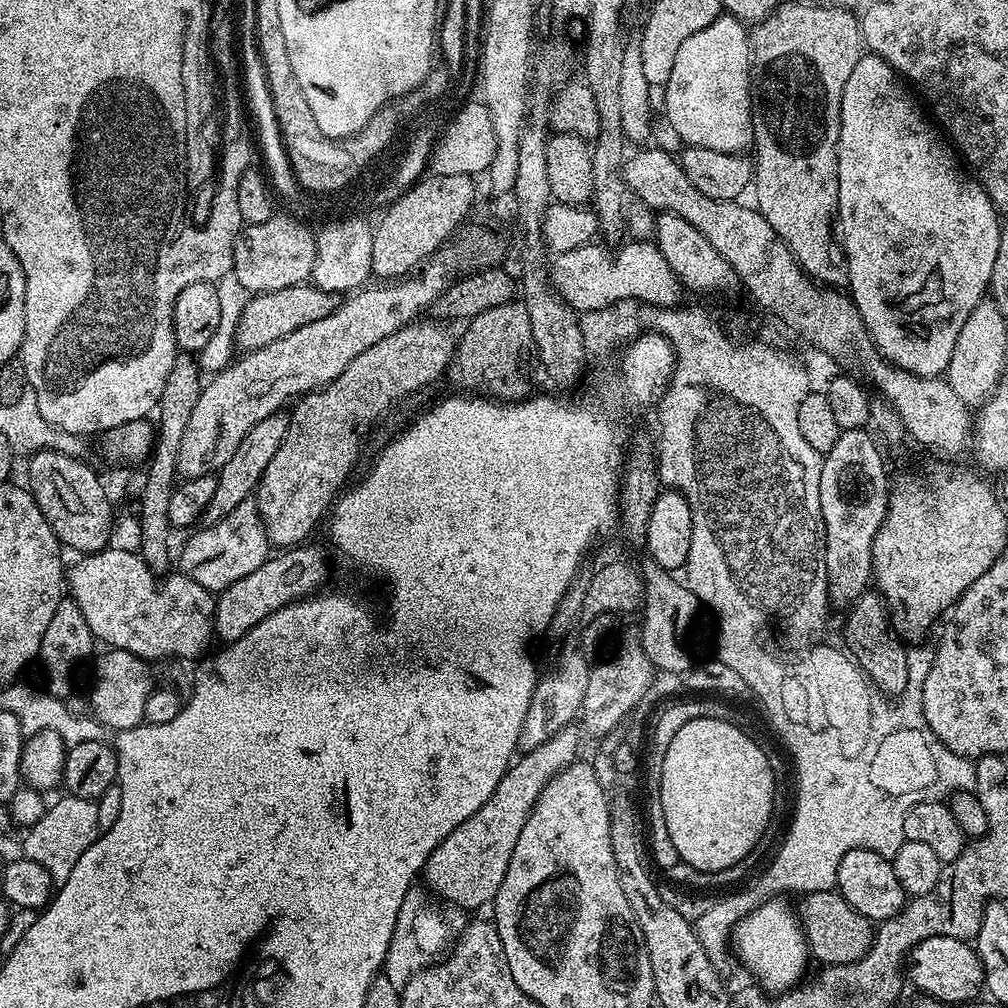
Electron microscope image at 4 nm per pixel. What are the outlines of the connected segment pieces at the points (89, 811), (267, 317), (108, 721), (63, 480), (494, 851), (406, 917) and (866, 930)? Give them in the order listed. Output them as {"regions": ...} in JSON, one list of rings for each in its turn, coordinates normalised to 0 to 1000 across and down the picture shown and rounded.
{"regions":[[[[65,788],[52,797],[33,819],[27,822],[22,841],[23,850],[46,860],[52,873],[63,877],[73,863],[74,855],[94,835],[100,824],[97,819],[97,804],[94,795]]],[[[309,280],[293,282],[284,288],[253,291],[234,321],[233,344],[251,349],[268,339],[276,339],[276,335],[284,335],[284,331],[292,331],[292,327],[308,323],[308,319],[313,319],[315,315],[323,315],[323,312],[327,312],[334,301],[334,291],[319,288]]],[[[108,642],[107,647],[103,647],[99,652],[94,652],[95,660],[91,663],[91,684],[87,687],[87,698],[91,701],[90,709],[97,717],[103,719],[112,727],[121,724],[129,724],[135,722],[139,718],[144,717],[143,705],[145,704],[145,696],[149,692],[149,688],[153,686],[153,678],[151,679],[151,667],[148,656],[143,655],[140,651],[129,649],[120,643]]],[[[42,446],[31,449],[28,456],[28,477],[26,483],[31,488],[42,514],[50,518],[54,530],[64,545],[72,544],[75,550],[99,548],[108,543],[111,532],[111,500],[107,488],[95,468],[87,460],[82,460],[79,452],[62,450],[58,446]]],[[[574,721],[556,722],[542,736],[513,749],[504,759],[504,767],[498,772],[498,776],[490,780],[490,788],[486,788],[486,792],[482,792],[480,799],[470,808],[466,808],[466,812],[462,812],[458,819],[446,823],[446,827],[438,831],[437,838],[429,844],[427,851],[421,857],[419,866],[419,873],[422,873],[420,876],[438,894],[449,893],[456,901],[476,901],[479,897],[480,900],[487,898],[494,887],[494,879],[498,879],[498,871],[502,871],[502,859],[506,859],[506,847],[510,847],[514,827],[518,827],[518,819],[522,819],[522,812],[526,812],[538,784],[558,763],[572,757],[574,750],[571,749],[575,746],[575,730],[577,731],[577,726]]],[[[410,879],[403,887],[399,903],[395,903],[395,915],[391,915],[391,927],[387,927],[387,942],[383,942],[379,961],[379,966],[387,970],[393,980],[400,981],[411,966],[426,959],[449,936],[450,924],[444,914],[444,905],[439,900],[443,901],[428,884],[420,880]]],[[[826,883],[824,885],[804,885],[797,890],[798,893],[792,897],[792,908],[794,910],[794,920],[798,922],[798,929],[802,932],[802,938],[807,949],[810,948],[817,958],[826,956],[842,956],[848,952],[853,952],[863,942],[867,932],[866,914],[860,913],[855,907],[851,907],[851,903],[847,903],[847,899],[843,899],[843,895],[839,895],[839,891],[835,891],[832,885]]]]}

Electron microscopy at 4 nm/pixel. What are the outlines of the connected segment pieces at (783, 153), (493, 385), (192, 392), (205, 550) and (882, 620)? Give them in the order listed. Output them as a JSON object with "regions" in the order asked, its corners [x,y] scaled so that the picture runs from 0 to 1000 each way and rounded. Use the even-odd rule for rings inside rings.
{"regions":[[[[776,2],[769,10],[753,21],[745,29],[744,43],[746,45],[746,74],[744,76],[744,90],[746,93],[746,143],[750,147],[748,154],[748,190],[750,187],[750,209],[768,224],[772,236],[776,236],[778,243],[788,252],[792,264],[799,272],[805,274],[814,284],[837,284],[841,281],[841,255],[837,252],[834,239],[831,237],[831,141],[833,140],[833,114],[835,113],[835,93],[839,89],[839,81],[851,65],[853,57],[858,55],[859,45],[857,35],[853,29],[853,22],[848,11],[840,8],[816,8],[809,2],[802,4],[782,4]]],[[[505,300],[498,304],[490,304],[490,308],[478,308],[470,316],[463,318],[460,330],[455,330],[450,354],[450,367],[456,372],[463,388],[481,395],[497,399],[511,399],[521,396],[529,388],[528,372],[534,369],[534,354],[530,327],[526,327],[526,312],[522,312],[519,300]]],[[[177,351],[173,355],[173,363],[169,363],[169,375],[165,375],[165,383],[161,383],[161,395],[159,396],[157,402],[157,414],[159,413],[159,421],[157,417],[157,424],[153,429],[153,443],[149,455],[145,460],[145,482],[141,486],[141,490],[137,494],[137,500],[139,500],[139,541],[137,541],[137,547],[141,555],[148,560],[153,565],[160,565],[167,560],[167,528],[172,527],[171,519],[167,516],[167,511],[169,510],[169,494],[171,493],[171,488],[174,486],[177,479],[177,469],[175,463],[177,462],[177,442],[181,442],[181,431],[185,431],[185,423],[188,419],[188,411],[192,411],[192,403],[196,403],[196,395],[198,394],[198,387],[200,384],[200,370],[198,367],[198,362],[196,360],[195,354],[190,351]]],[[[250,494],[232,502],[232,506],[228,506],[228,510],[224,510],[224,514],[220,514],[215,520],[195,523],[190,530],[179,548],[178,566],[209,587],[217,587],[224,581],[231,580],[260,562],[260,558],[268,553],[266,531],[253,495]]],[[[858,585],[840,604],[841,612],[837,615],[837,635],[841,638],[844,654],[853,660],[854,664],[859,668],[862,676],[872,686],[878,688],[893,688],[902,682],[901,676],[901,647],[898,636],[889,630],[889,624],[885,621],[885,611],[881,607],[881,598],[869,585]]]]}

